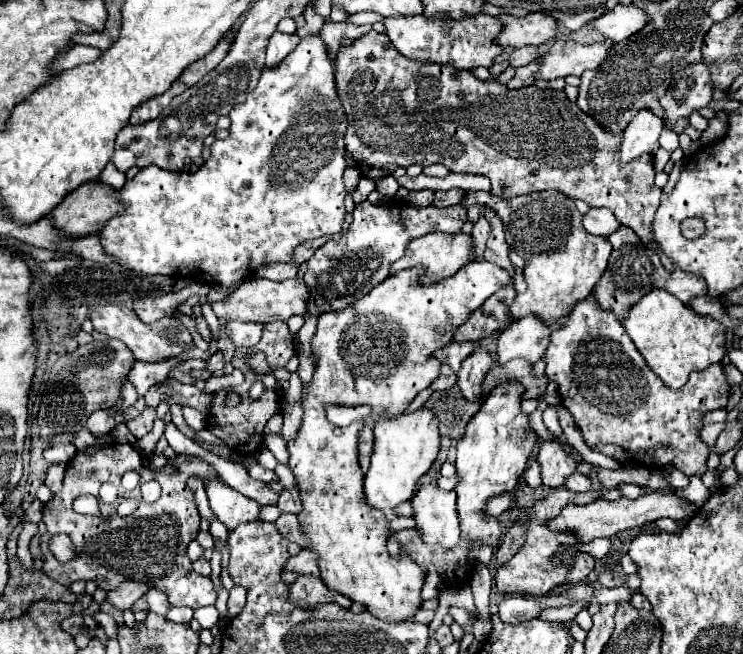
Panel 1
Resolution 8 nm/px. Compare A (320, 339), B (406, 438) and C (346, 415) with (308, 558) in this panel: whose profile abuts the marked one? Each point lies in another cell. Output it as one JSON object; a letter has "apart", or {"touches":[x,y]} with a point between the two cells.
{"A":{"touches":[317,560]},"B":"apart","C":"apart"}

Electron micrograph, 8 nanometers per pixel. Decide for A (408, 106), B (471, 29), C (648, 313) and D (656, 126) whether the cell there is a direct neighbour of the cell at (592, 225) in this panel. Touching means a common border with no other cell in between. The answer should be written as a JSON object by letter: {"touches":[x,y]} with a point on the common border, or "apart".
{"A":{"touches":[610,210]},"B":"apart","C":"apart","D":"apart"}

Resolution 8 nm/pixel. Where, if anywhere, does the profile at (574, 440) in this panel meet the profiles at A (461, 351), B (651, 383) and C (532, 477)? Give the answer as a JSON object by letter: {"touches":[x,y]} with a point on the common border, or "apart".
{"A":"apart","B":{"touches":[576,425]},"C":"apart"}

